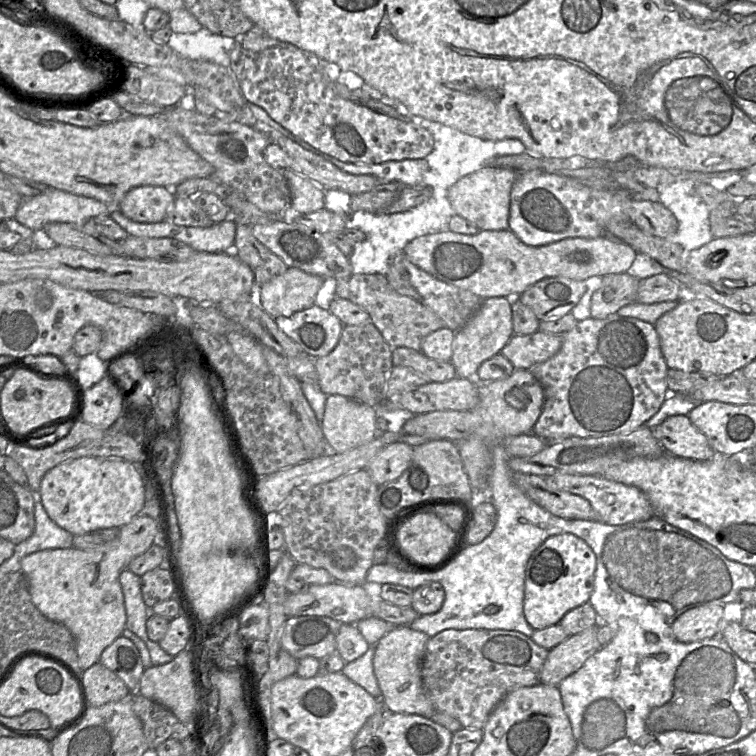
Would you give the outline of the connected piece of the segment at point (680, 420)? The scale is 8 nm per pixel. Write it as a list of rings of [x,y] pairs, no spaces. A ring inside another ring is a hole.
[[[687,415],[670,416],[661,424],[650,429],[665,453],[696,461],[707,461],[717,456],[710,446],[707,437],[691,423]]]

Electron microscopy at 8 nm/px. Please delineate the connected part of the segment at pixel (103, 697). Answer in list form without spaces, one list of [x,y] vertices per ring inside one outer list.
[[[99,662],[83,673],[83,683],[91,706],[100,707],[118,702],[130,694],[126,684]]]

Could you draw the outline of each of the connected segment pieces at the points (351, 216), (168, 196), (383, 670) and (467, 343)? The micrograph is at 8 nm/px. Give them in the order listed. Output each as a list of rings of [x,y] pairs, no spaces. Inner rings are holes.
[[[432,189],[432,196],[422,204],[406,211],[394,214],[372,214],[366,211],[351,211],[351,195],[340,190],[324,190],[324,210],[345,215],[346,228],[359,229],[364,232],[364,241],[355,243],[352,254],[348,257],[352,275],[381,274],[386,275],[390,258],[402,253],[405,246],[414,238],[427,234],[449,231],[449,220],[454,210],[447,198],[447,190]]]
[[[138,186],[123,195],[117,209],[131,221],[158,223],[166,219],[174,199],[170,188]]]
[[[392,626],[376,644],[373,657],[374,674],[382,693],[385,708],[397,714],[417,714],[430,719],[454,733],[462,728],[461,723],[439,711],[426,697],[421,681],[421,664],[425,647],[430,637],[409,626]]]
[[[506,297],[484,299],[478,311],[455,332],[451,363],[458,377],[475,378],[480,365],[499,354],[514,335],[512,301]]]

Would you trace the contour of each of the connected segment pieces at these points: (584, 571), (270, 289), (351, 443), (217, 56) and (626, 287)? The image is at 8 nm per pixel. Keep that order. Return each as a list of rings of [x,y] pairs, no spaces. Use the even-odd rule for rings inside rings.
[[[558,534],[546,539],[531,555],[525,575],[524,615],[534,630],[558,624],[570,610],[589,602],[595,582],[596,555],[574,534]]]
[[[298,268],[287,270],[257,289],[256,300],[274,319],[289,317],[314,305],[316,295],[325,279]]]
[[[327,395],[322,432],[331,452],[342,453],[377,435],[378,409],[341,395]]]
[[[202,27],[191,35],[172,32],[167,45],[181,57],[205,60],[229,67],[230,54],[235,47],[235,41],[233,38],[214,34]]]
[[[631,273],[603,276],[599,289],[591,299],[591,318],[607,318],[620,308],[636,302],[639,282],[640,279]]]

